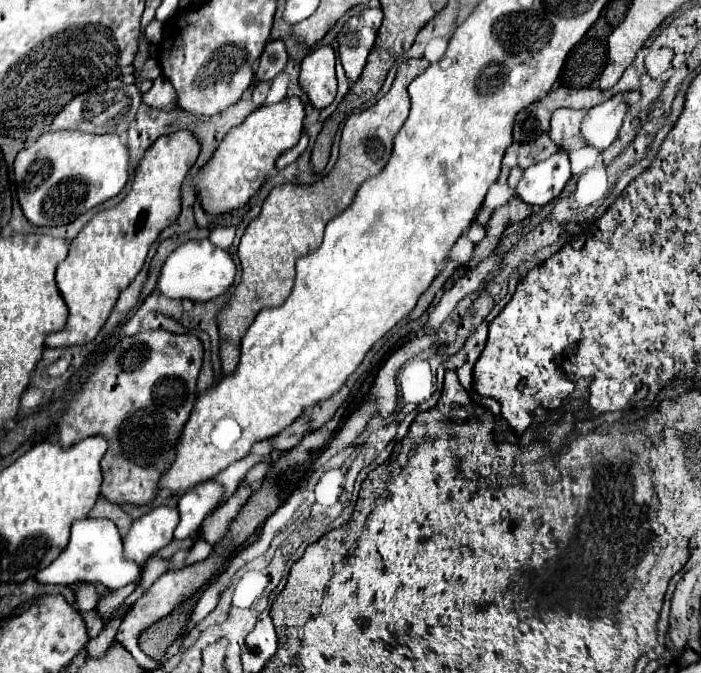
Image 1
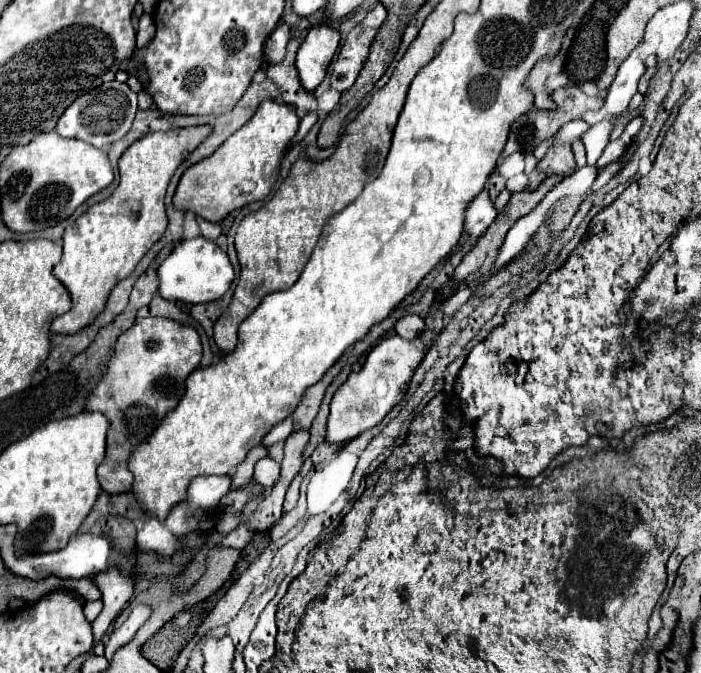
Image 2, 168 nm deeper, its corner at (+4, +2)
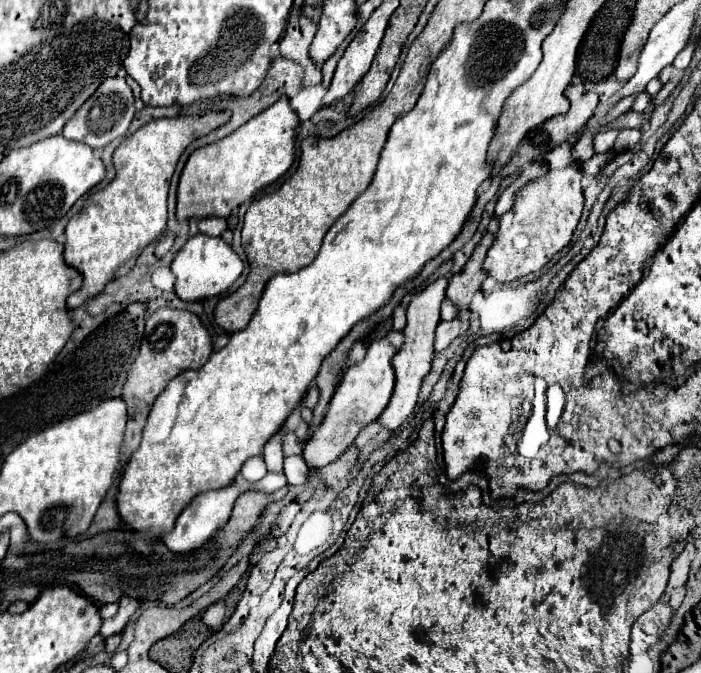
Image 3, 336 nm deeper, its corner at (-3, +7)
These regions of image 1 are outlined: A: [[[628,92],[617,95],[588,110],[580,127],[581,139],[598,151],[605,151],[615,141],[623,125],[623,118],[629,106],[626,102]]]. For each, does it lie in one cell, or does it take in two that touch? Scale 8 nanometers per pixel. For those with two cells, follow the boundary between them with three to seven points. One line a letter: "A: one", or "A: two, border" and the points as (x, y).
A: one

